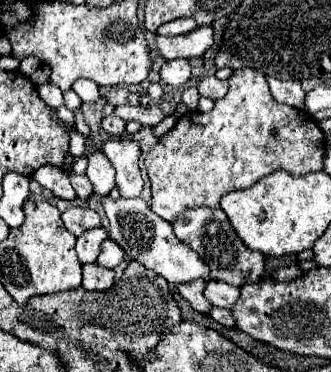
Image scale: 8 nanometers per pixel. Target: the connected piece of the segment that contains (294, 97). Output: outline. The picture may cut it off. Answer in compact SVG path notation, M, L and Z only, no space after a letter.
M267 77L267 81L269 81L271 95L273 95L275 101L291 105L295 109L303 107L305 91L301 89L299 81L281 81L281 79L275 79L275 77Z

